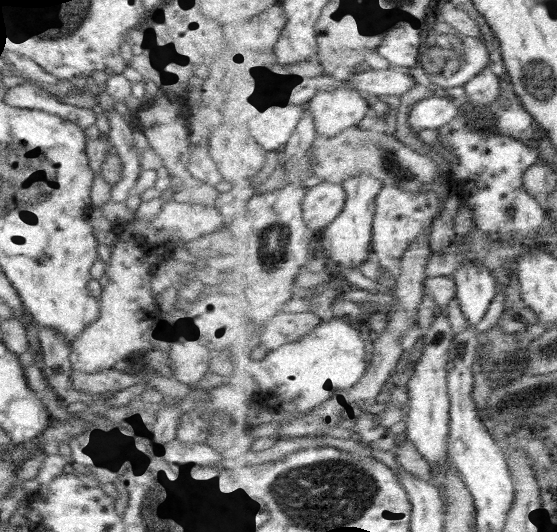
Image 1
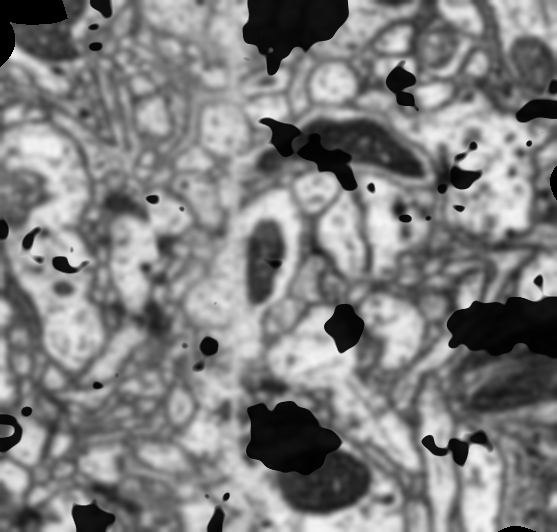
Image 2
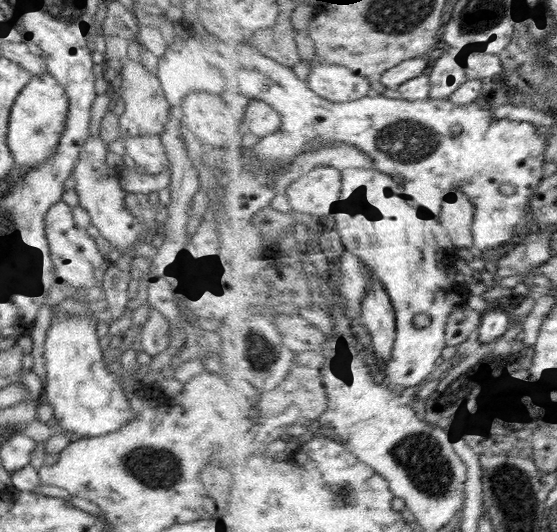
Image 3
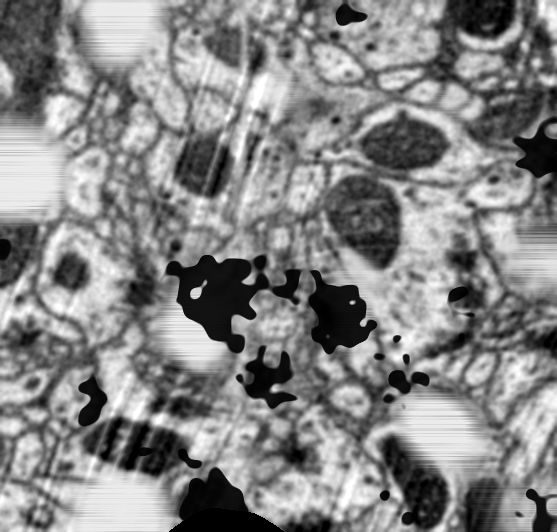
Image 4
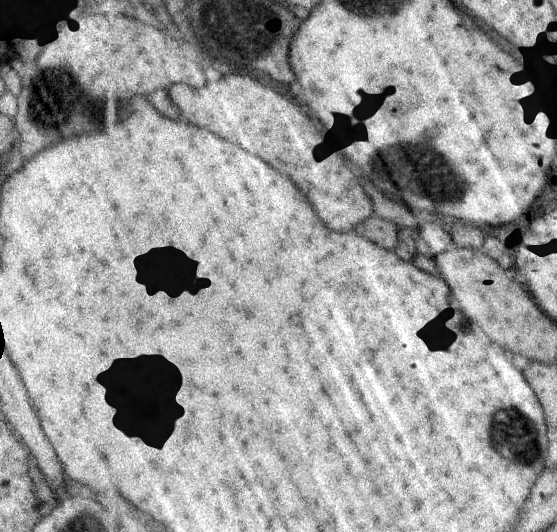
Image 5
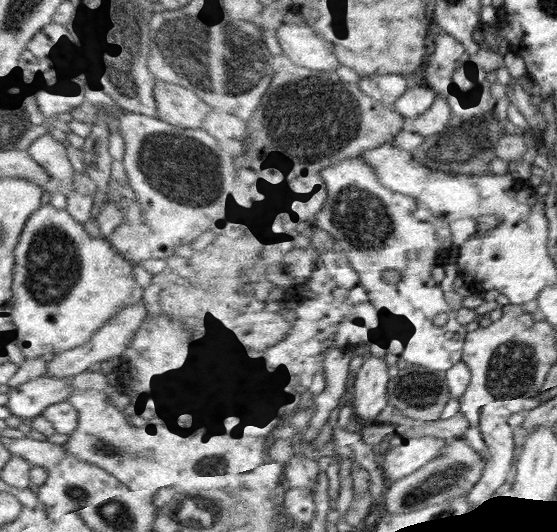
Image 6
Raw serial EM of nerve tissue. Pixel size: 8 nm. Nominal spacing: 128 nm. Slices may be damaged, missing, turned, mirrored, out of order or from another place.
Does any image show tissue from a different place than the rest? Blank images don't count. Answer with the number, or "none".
5

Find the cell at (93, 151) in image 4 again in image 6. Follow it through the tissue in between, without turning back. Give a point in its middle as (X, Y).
(51, 154)

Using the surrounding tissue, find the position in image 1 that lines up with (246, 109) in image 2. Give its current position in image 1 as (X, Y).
(251, 123)

